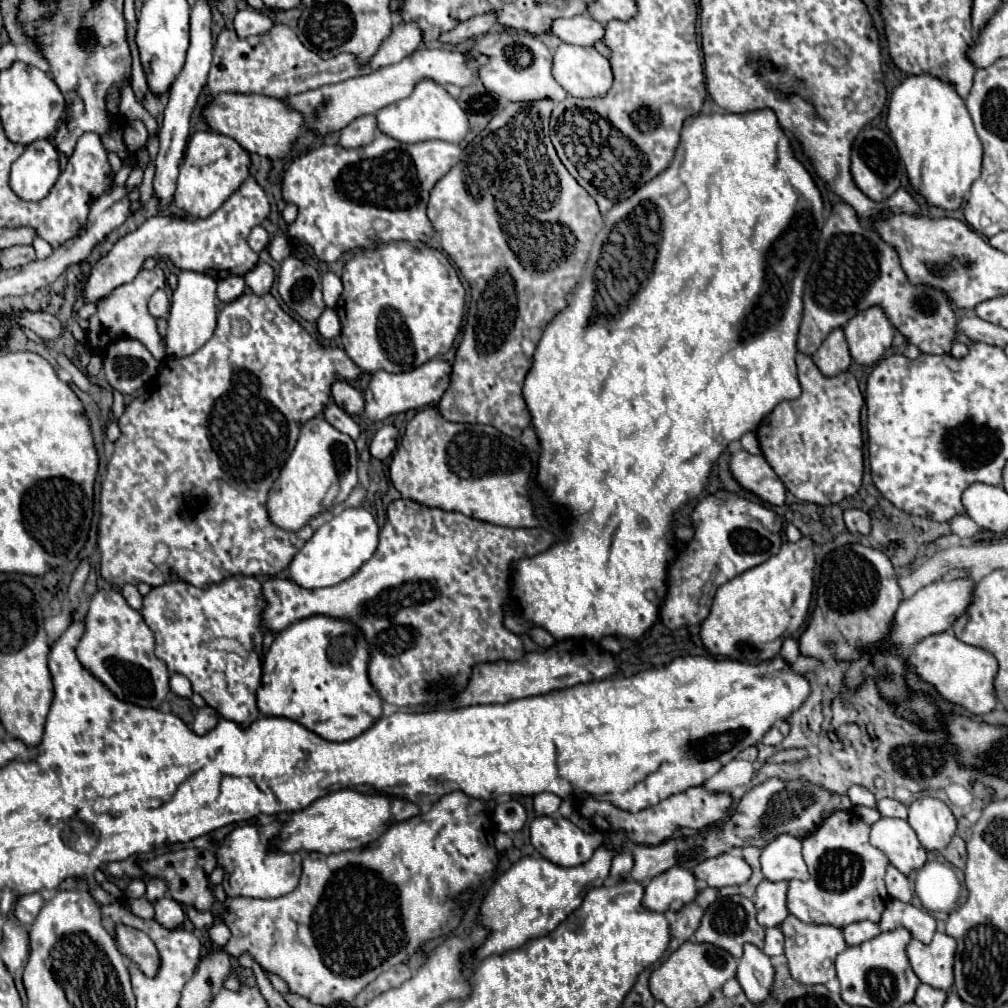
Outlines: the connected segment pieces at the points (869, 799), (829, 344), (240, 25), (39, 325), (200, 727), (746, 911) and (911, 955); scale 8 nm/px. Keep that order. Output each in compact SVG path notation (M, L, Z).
M852 786L846 794L848 794L848 798L852 800L854 806L870 806L870 808L876 806L874 794L868 788L864 788L864 786Z
M836 328L836 332L830 332L830 336L812 356L812 360L824 376L838 376L840 372L846 372L852 358L844 340L844 332L840 328Z
M240 10L234 18L234 28L238 36L254 36L254 34L268 32L272 24L274 22L270 20L270 16L266 16L260 10Z
M22 312L20 324L36 332L44 340L58 340L62 338L62 324L56 316L48 312Z
M200 708L196 718L194 718L194 724L192 724L192 730L196 734L206 734L210 732L220 720L220 714L214 710L214 708Z
M728 896L728 898L720 898L718 902L714 902L706 910L702 924L694 936L696 936L696 942L706 942L706 944L718 946L718 948L730 952L734 958L742 956L744 942L752 942L758 948L764 946L764 928L756 922L754 902L744 898L744 896Z
M936 932L932 944L924 944L920 940L912 940L906 948L910 966L920 982L948 992L954 984L952 964L954 964L956 940L946 936L944 932Z

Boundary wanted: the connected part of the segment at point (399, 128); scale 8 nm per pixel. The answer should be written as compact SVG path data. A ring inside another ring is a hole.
M428 78L420 80L408 98L378 110L376 124L378 124L380 132L384 132L390 138L404 142L404 144L416 144L416 142L424 142L424 140L444 140L444 142L458 144L468 132L466 112L440 84L436 84L434 80L428 80Z

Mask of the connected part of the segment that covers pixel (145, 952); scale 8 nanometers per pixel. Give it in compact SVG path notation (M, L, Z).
M118 924L114 936L116 936L114 942L116 942L116 948L120 950L120 954L126 956L128 960L132 960L144 976L154 978L158 974L160 956L158 956L154 942L150 940L150 936L146 932L126 926L126 924Z

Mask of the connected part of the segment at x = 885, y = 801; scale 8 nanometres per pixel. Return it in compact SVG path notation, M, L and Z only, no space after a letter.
M882 798L882 800L878 800L876 808L878 808L878 812L882 816L890 816L890 818L906 818L908 816L908 808L902 802L894 800L894 798Z

